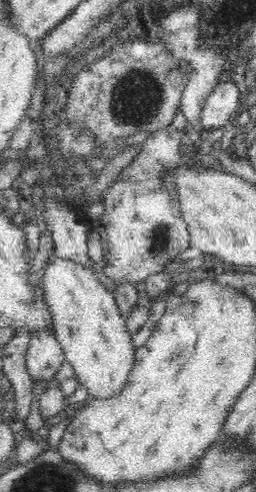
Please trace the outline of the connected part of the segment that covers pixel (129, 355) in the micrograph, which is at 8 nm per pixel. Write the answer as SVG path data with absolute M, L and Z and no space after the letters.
M58 257L45 271L42 281L55 315L53 331L79 383L88 390L91 400L106 401L120 397L136 365L138 348L113 293L92 271Z

